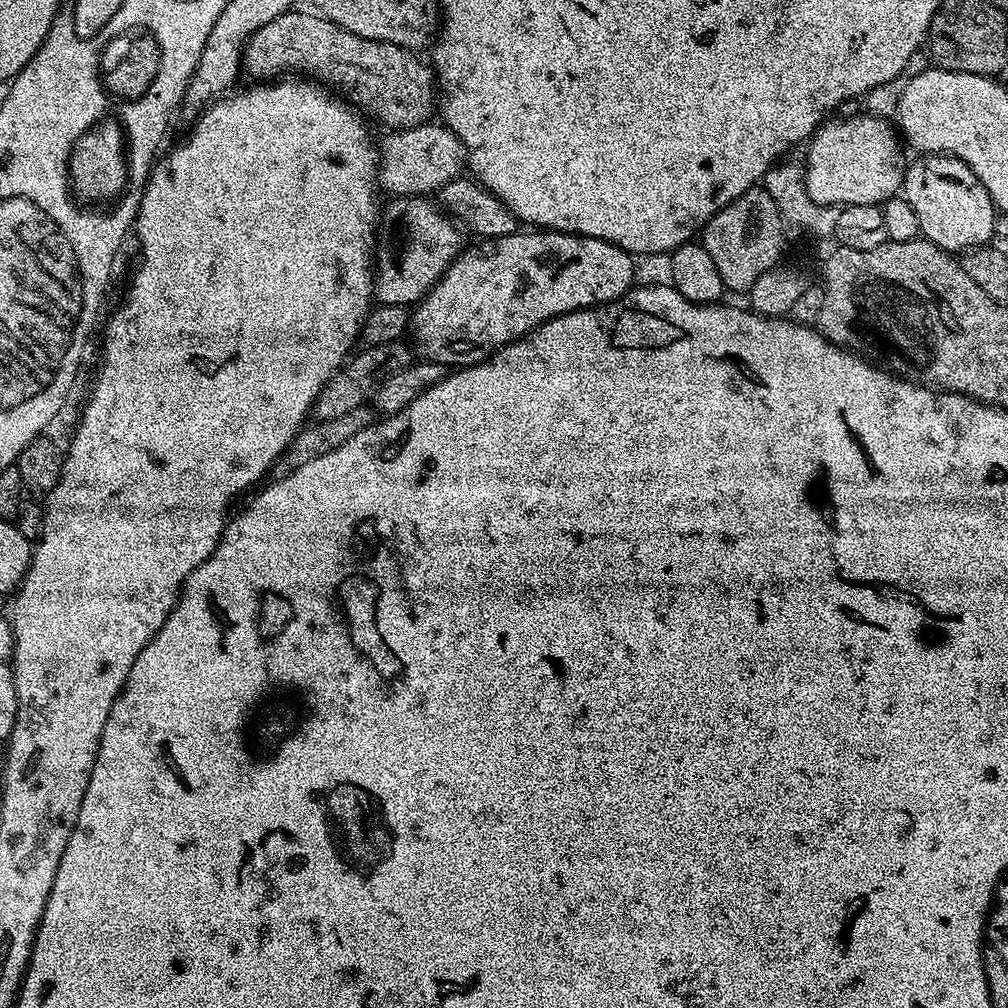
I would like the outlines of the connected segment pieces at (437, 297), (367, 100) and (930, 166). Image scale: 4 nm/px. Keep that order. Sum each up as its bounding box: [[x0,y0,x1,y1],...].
[[410,230,636,366],[242,10,438,130],[902,154,998,254]]

